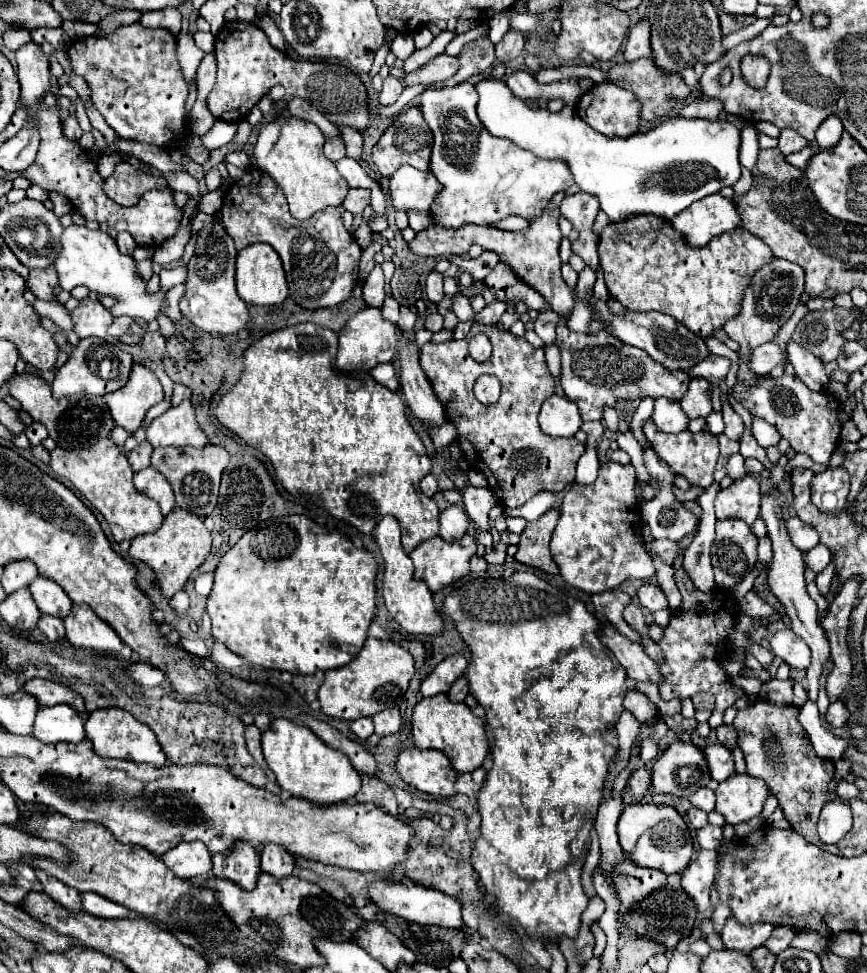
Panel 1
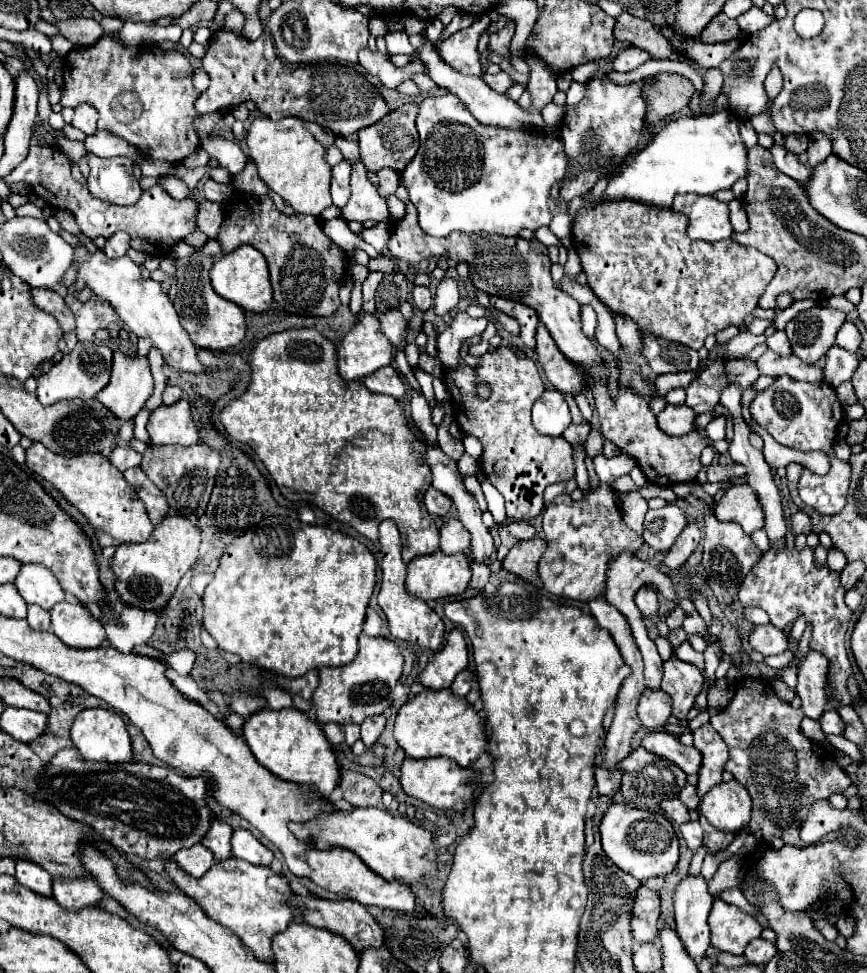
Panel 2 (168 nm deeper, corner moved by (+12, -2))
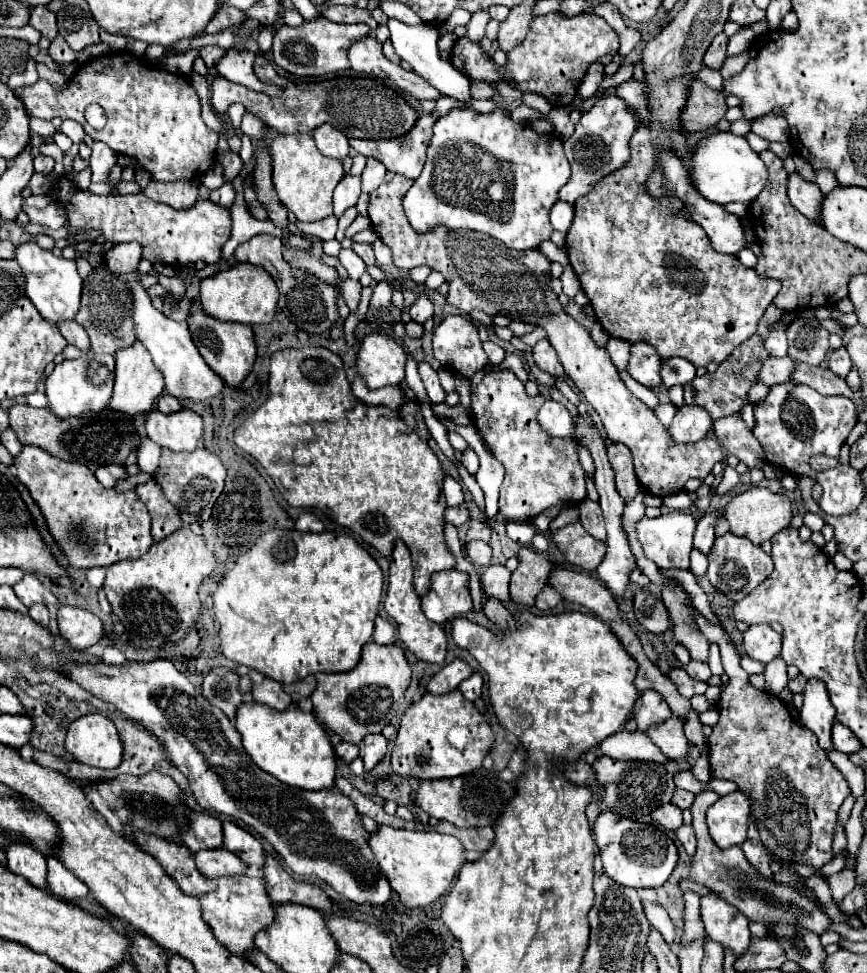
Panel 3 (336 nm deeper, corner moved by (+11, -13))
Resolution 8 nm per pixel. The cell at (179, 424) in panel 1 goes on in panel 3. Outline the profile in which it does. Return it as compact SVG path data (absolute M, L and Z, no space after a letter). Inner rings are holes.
M181 409L171 415L153 411L147 421L147 435L171 451L193 451L201 441L203 421L191 409Z

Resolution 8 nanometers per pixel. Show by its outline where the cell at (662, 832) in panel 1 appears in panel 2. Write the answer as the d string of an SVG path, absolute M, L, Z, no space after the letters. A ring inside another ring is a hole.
M612 804L600 824L602 850L616 862L616 866L638 880L652 876L666 876L678 864L678 838L672 824L662 814L650 814L638 808L628 808L624 804Z

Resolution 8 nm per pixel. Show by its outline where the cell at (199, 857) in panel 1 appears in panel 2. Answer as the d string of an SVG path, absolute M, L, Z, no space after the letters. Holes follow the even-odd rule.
M202 844L180 850L174 854L174 858L176 864L180 864L180 868L184 868L184 872L188 872L194 878L200 878L206 870L210 870L216 864L214 854L208 852L208 848L204 848Z

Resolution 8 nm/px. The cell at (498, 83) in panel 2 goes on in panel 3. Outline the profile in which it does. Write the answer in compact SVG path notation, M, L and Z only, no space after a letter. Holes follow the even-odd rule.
M471 81L471 93L475 99L491 99L495 95L495 87L487 81Z

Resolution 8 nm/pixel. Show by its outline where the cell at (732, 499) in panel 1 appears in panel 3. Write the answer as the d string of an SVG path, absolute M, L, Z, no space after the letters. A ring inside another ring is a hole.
M751 487L745 493L735 495L725 507L725 519L729 521L731 533L739 537L747 537L753 545L761 545L771 539L781 529L789 527L791 521L791 501L781 493L771 493L767 487Z

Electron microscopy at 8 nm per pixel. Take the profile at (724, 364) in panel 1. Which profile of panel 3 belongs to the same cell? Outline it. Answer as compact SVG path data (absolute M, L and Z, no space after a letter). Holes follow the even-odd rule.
M767 357L765 363L761 365L757 383L763 383L767 387L779 385L779 383L787 383L791 377L791 371L795 367L795 361L791 361L789 357L777 359L777 357Z

